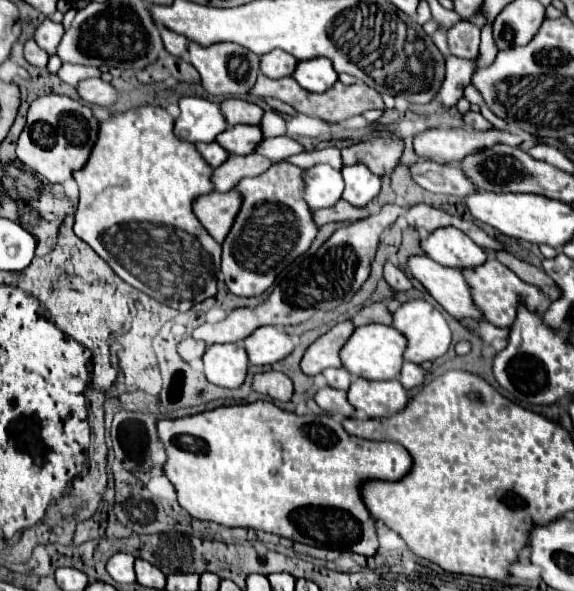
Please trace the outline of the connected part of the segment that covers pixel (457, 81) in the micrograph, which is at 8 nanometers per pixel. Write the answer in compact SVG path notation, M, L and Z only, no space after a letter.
M455 55L447 57L447 73L443 87L439 91L443 107L455 107L459 97L463 95L463 89L471 83L471 75L475 73L477 59L461 59Z

